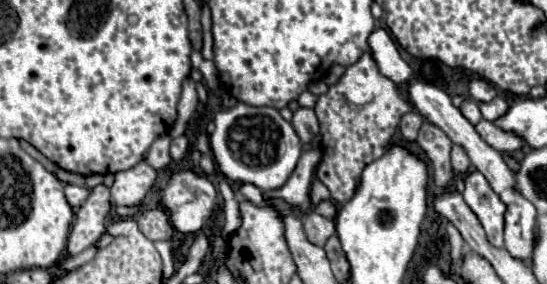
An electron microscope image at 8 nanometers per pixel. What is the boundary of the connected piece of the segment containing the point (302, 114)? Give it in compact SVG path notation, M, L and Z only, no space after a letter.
M298 108L292 118L292 126L302 142L312 142L318 134L318 118L312 108Z

